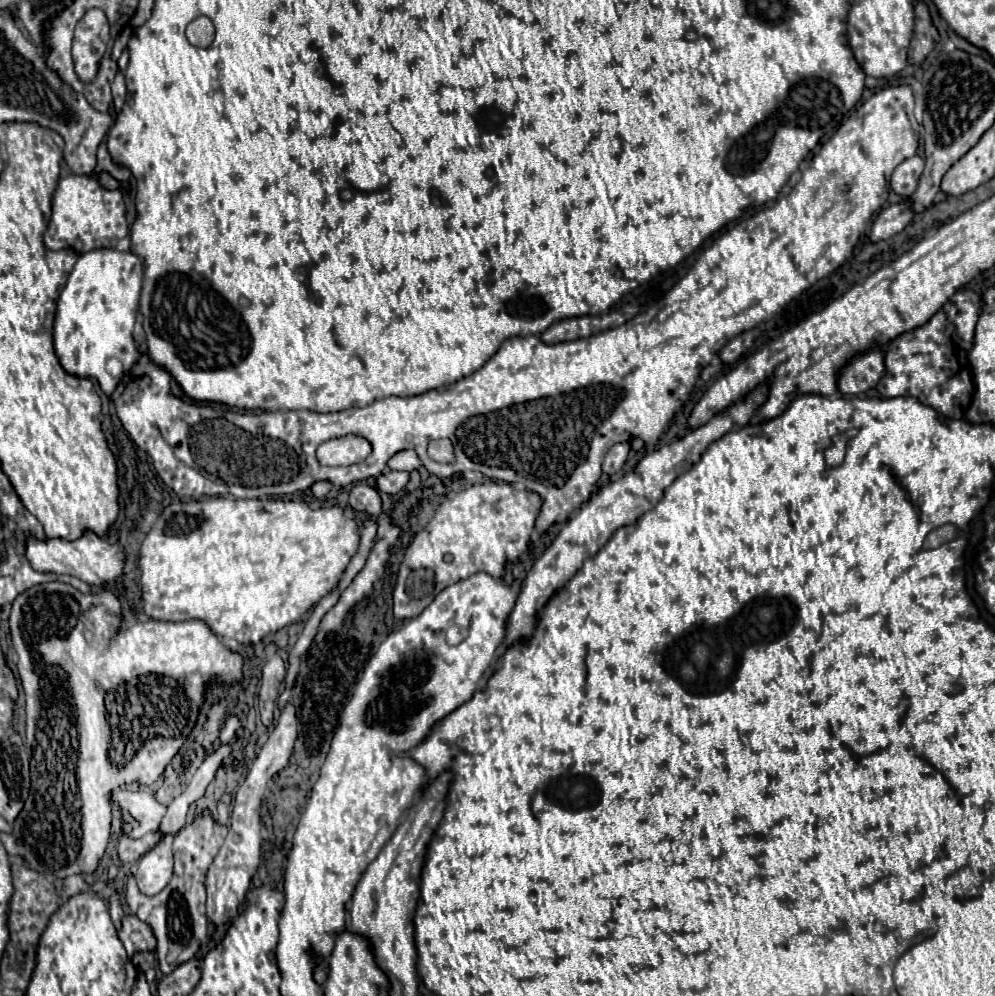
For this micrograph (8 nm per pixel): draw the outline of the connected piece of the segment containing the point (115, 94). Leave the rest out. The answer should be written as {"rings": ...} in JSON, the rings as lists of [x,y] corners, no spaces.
{"rings":[[[118,72],[116,80],[112,82],[112,98],[114,98],[114,112],[118,114],[124,106],[126,100],[126,84],[124,84],[124,74]]]}

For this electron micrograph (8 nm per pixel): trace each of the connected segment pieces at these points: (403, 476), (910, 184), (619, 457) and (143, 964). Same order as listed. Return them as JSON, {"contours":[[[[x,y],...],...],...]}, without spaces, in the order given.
{"contours":[[[[386,472],[382,476],[378,476],[376,480],[376,486],[386,492],[386,494],[396,494],[400,490],[404,490],[404,486],[408,484],[410,480],[410,472]]],[[[914,156],[914,158],[908,158],[904,160],[892,174],[890,178],[890,188],[908,198],[912,196],[916,190],[918,190],[918,180],[922,176],[922,170],[924,170],[924,160],[920,156]]],[[[620,442],[620,444],[614,444],[614,446],[608,450],[606,458],[604,458],[604,464],[602,464],[602,472],[610,474],[610,476],[618,474],[618,472],[622,470],[622,466],[624,466],[626,458],[628,458],[628,452],[630,452],[630,444],[628,444],[628,442]]],[[[137,952],[132,958],[132,963],[139,970],[145,972],[156,967],[156,958],[150,952]]]]}

